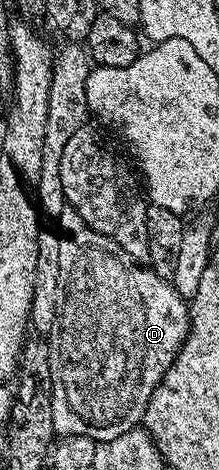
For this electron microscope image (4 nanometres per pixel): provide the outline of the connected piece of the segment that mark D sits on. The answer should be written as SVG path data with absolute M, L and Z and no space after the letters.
M70 207L57 219L59 235L59 316L51 351L53 427L60 438L85 435L98 443L136 428L153 391L191 330L188 302L153 269L126 253L115 238L93 228Z

